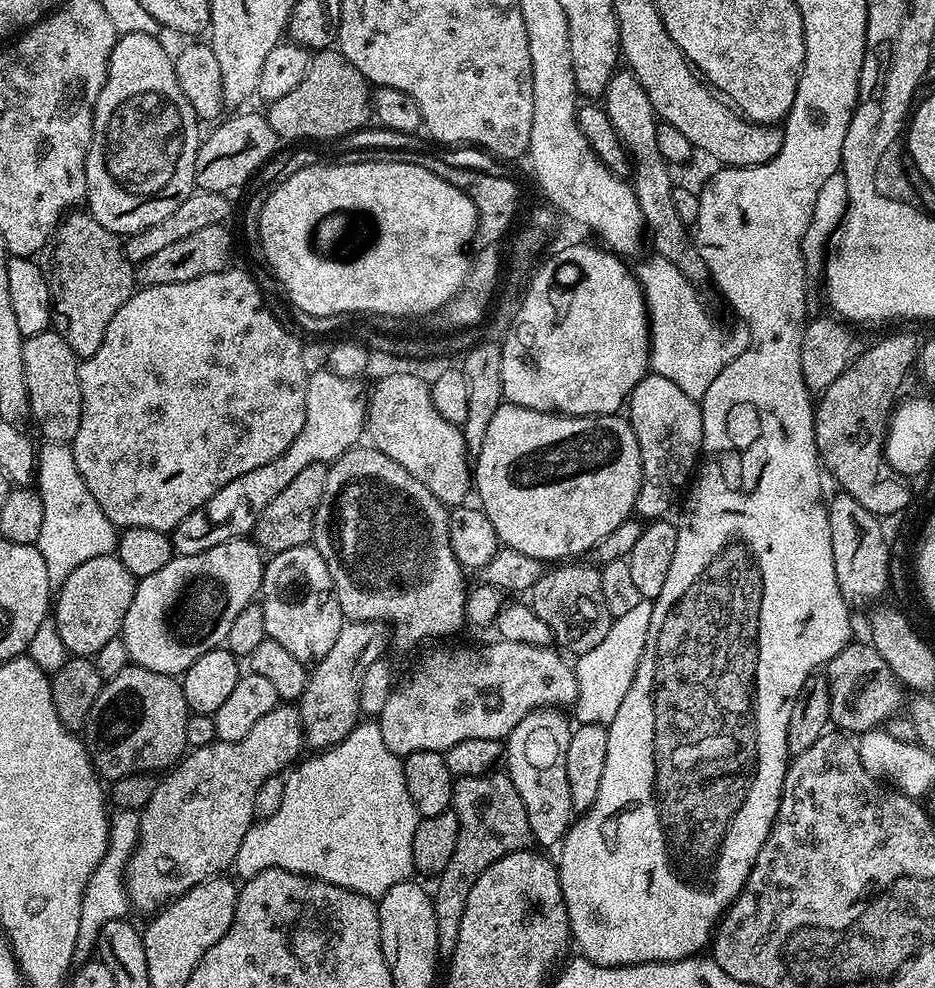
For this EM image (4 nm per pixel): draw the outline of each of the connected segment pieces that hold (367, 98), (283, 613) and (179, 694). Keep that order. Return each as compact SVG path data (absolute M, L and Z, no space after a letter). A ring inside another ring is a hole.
M320 50L315 53L309 59L308 69L306 70L306 74L302 78L302 82L298 82L298 86L294 86L294 90L290 90L290 94L286 94L286 98L278 98L277 100L271 101L267 105L266 115L268 121L270 122L270 126L276 131L277 137L281 141L284 140L336 140L339 136L348 136L351 132L356 132L360 127L363 126L367 120L371 121L373 119L374 113L372 111L372 92L370 91L370 85L367 80L364 79L364 76L359 72L359 70L352 65L345 58L339 50Z
M303 544L275 553L265 563L259 595L262 597L259 605L266 622L267 639L279 642L294 654L294 658L309 666L326 658L346 617L338 606L330 570L326 570L326 562L316 547Z
M135 666L123 668L117 676L107 677L98 698L94 698L94 706L90 706L90 714L82 729L82 739L88 748L88 756L96 768L97 776L111 782L126 774L156 774L159 773L159 768L171 769L188 748L186 722L189 715L184 686L177 677Z

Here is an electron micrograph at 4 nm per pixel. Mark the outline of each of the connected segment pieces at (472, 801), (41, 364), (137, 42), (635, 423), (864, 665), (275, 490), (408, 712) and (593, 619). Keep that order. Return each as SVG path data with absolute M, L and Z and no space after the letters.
M503 771L495 772L461 776L452 785L451 811L458 818L458 846L454 846L454 855L446 870L438 873L436 892L434 888L432 896L438 926L438 946L444 958L452 955L458 938L458 922L462 922L462 910L466 906L470 886L478 882L482 870L506 854L525 851L533 843L530 822L526 819L526 806L522 806L522 798L518 798L514 782L510 782Z
M49 330L23 341L22 362L28 391L28 411L35 431L40 431L48 442L70 442L78 430L82 414L80 364L74 350L70 350L55 330Z
M126 33L117 39L110 54L106 82L102 86L102 94L98 94L98 102L94 106L92 115L92 137L86 154L86 190L88 191L86 208L98 223L106 226L106 230L116 233L121 238L130 237L138 230L146 230L146 226L154 226L162 222L173 210L178 210L178 206L182 206L182 202L186 202L186 198L190 198L196 188L196 152L200 148L202 139L202 131L200 132L202 124L194 114L194 106L186 102L186 94L182 94L182 89L178 86L173 57L170 52L168 56L167 50L159 42L157 37L142 33Z
M649 371L628 396L626 419L638 438L642 454L642 482L634 512L637 517L645 516L643 519L648 522L659 520L669 515L672 503L679 498L680 491L682 496L701 459L704 435L700 405L690 394L674 386L670 378Z
M856 643L847 644L826 665L831 723L844 734L859 734L879 729L885 722L892 720L899 713L896 711L899 708L901 711L902 708L902 685L890 670L890 666L886 666L886 658L882 658L882 654L878 654L878 650L872 647L871 643Z
M329 370L313 371L309 375L306 386L306 422L302 434L298 434L298 438L294 438L292 445L281 456L274 458L274 462L266 462L266 466L258 466L258 470L250 470L250 474L242 474L242 478L234 478L234 482L226 482L226 486L222 486L222 490L218 490L218 494L214 494L214 498L210 498L202 506L198 506L198 510L194 510L194 514L186 514L186 518L182 518L182 522L178 522L178 526L174 526L174 530L170 534L173 553L178 556L202 554L202 550L210 550L222 542L247 537L255 529L262 510L266 510L266 506L270 506L270 501L278 494L282 494L282 490L286 490L286 486L290 486L290 482L297 476L298 470L306 470L308 464L334 461L349 448L357 447L359 440L356 439L359 436L363 437L366 432L368 410L367 399L363 395L360 397L360 383L359 379L339 377L338 374Z
M493 639L493 644L481 648L455 648L452 642L440 642L437 648L428 648L412 673L393 687L386 706L382 706L378 723L386 746L401 758L418 750L434 750L445 753L456 743L467 739L492 739L503 741L526 714L539 708L575 705L578 682L571 663L563 660L555 647L526 646L526 642L510 642Z
M564 562L549 567L542 572L530 591L530 607L534 614L542 618L546 626L550 626L553 641L565 653L572 652L571 654L594 650L594 646L606 638L606 630L610 630L614 619L610 610L606 610L606 598L602 598L600 568L580 563L584 562Z

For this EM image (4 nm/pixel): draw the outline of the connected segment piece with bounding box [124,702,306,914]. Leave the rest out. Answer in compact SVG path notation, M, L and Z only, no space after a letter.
M288 702L277 703L274 710L270 710L270 714L266 714L266 718L262 718L256 725L250 729L250 734L246 734L246 738L242 738L238 742L226 742L225 740L217 740L216 743L210 746L202 746L201 748L193 748L187 753L167 773L165 780L161 779L156 785L153 796L150 802L146 802L146 806L141 808L140 814L140 837L136 843L136 849L132 851L130 862L124 871L124 885L128 891L128 903L133 909L136 908L140 912L148 912L147 914L155 914L169 904L171 900L177 900L182 894L186 894L186 890L190 890L194 886L198 886L204 880L210 880L213 876L218 876L227 873L229 869L235 865L236 855L242 846L242 842L246 838L246 834L251 830L256 811L254 810L254 798L258 794L262 782L266 782L266 778L271 776L281 775L285 770L291 769L293 765L301 759L302 753L305 751L306 745L304 742L304 727L302 726L302 718L300 717L299 707L293 706Z

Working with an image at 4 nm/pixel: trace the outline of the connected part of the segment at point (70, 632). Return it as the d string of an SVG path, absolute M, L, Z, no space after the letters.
M115 554L111 556L99 556L90 558L90 562L82 562L59 585L54 596L54 607L50 612L51 623L58 630L58 638L62 638L62 646L74 656L86 656L94 658L106 642L117 639L123 633L126 610L130 610L130 602L134 602L136 593L137 577L122 566L122 562Z

